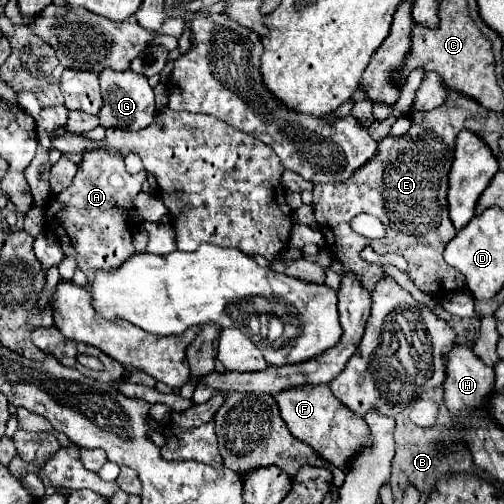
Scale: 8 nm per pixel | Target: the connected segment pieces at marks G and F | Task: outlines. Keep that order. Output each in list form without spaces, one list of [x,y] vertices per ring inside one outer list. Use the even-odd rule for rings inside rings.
[[[104,69],[100,73],[100,87],[104,97],[104,107],[98,113],[100,125],[104,129],[126,129],[126,131],[140,131],[154,121],[156,105],[154,105],[154,91],[148,85],[148,79],[134,73],[134,71],[112,71]]]
[[[304,385],[298,389],[286,389],[284,393],[276,393],[274,399],[280,405],[282,419],[286,421],[290,433],[316,449],[324,461],[342,471],[348,471],[348,463],[354,453],[368,447],[370,443],[370,429],[366,421],[360,415],[348,411],[348,407],[332,395],[328,385]]]

